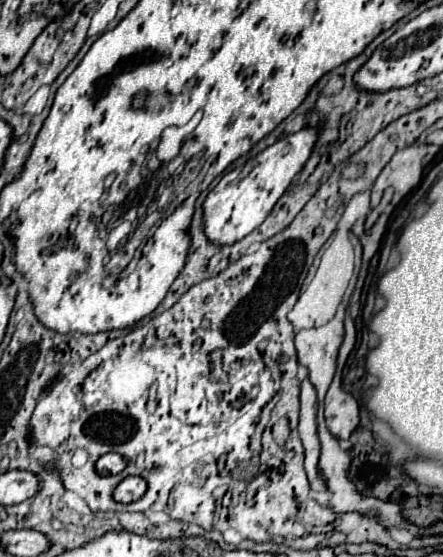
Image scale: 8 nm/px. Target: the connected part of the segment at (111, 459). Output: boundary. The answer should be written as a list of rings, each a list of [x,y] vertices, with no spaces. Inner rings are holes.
[[[109,452],[109,454],[99,456],[99,460],[95,462],[95,470],[97,470],[101,476],[119,474],[123,468],[125,468],[125,460],[123,460],[119,454],[115,454],[115,452]]]

